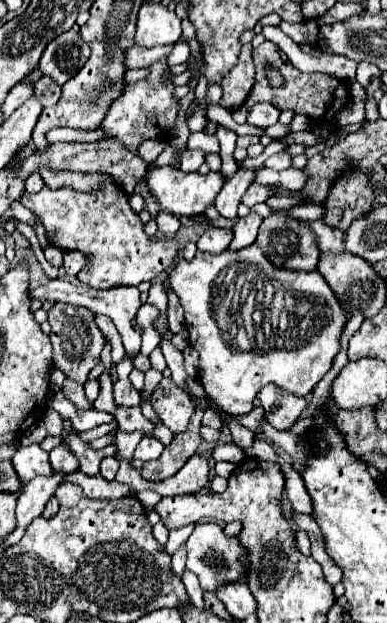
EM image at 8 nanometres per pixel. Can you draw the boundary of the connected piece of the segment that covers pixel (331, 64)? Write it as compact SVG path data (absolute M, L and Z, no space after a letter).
M264 27L264 37L274 41L288 57L290 57L290 63L302 71L302 73L326 73L330 77L336 77L336 79L354 79L354 73L356 73L356 67L354 67L354 61L350 59L344 59L344 57L338 57L338 55L306 55L298 43L294 43L290 37L286 37L282 33L280 27Z

